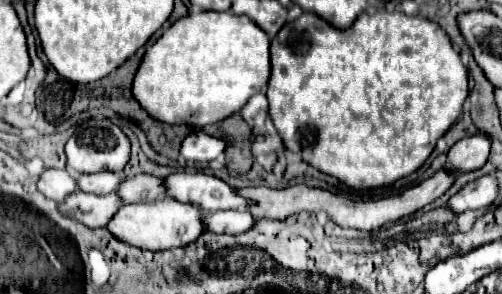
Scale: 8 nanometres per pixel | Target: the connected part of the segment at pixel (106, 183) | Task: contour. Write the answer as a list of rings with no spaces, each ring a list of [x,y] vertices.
[[[104,171],[104,173],[94,173],[94,175],[76,175],[76,183],[78,189],[84,193],[94,193],[94,195],[108,195],[114,193],[118,183],[120,183],[120,175]]]

